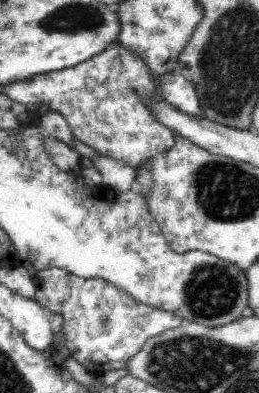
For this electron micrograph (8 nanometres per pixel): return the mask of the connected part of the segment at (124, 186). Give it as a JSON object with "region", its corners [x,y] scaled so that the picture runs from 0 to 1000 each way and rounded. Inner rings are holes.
{"region":[[[286,356],[286,372],[313,402],[344,399],[359,407],[355,427],[394,445],[402,473],[459,491],[502,483],[529,445],[517,427],[402,397],[301,356]]]}

